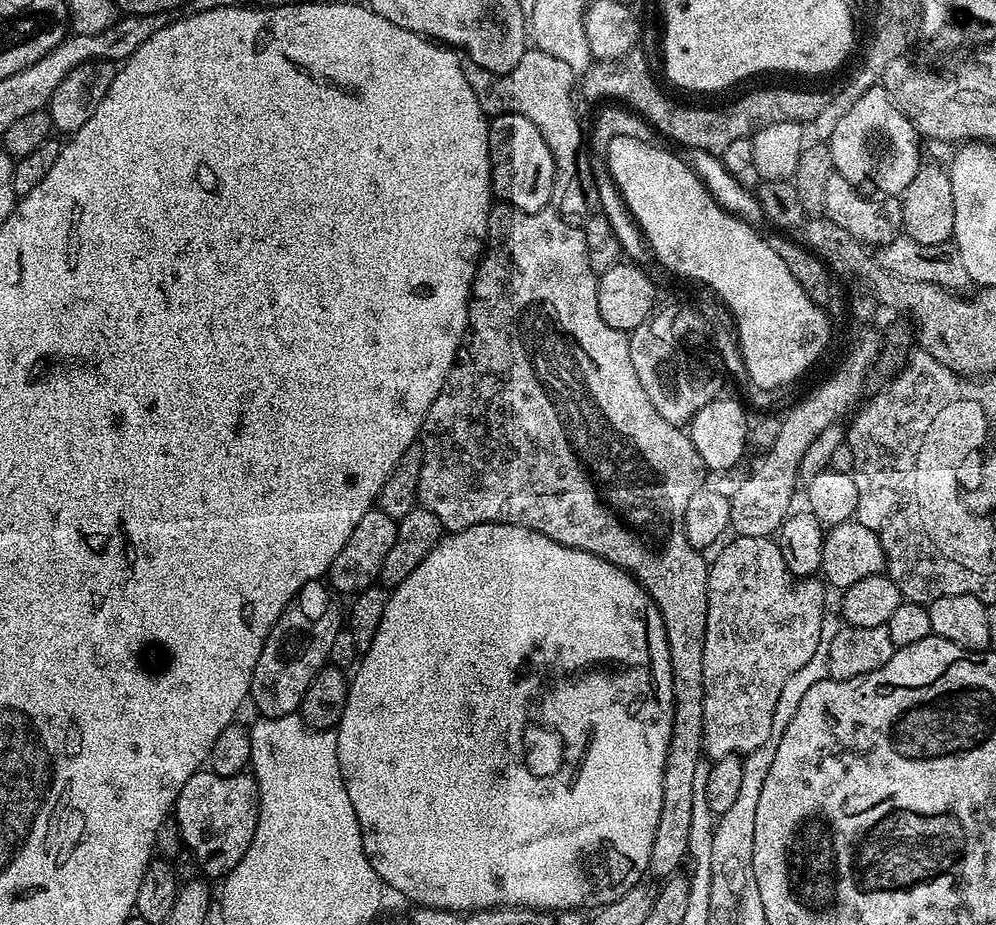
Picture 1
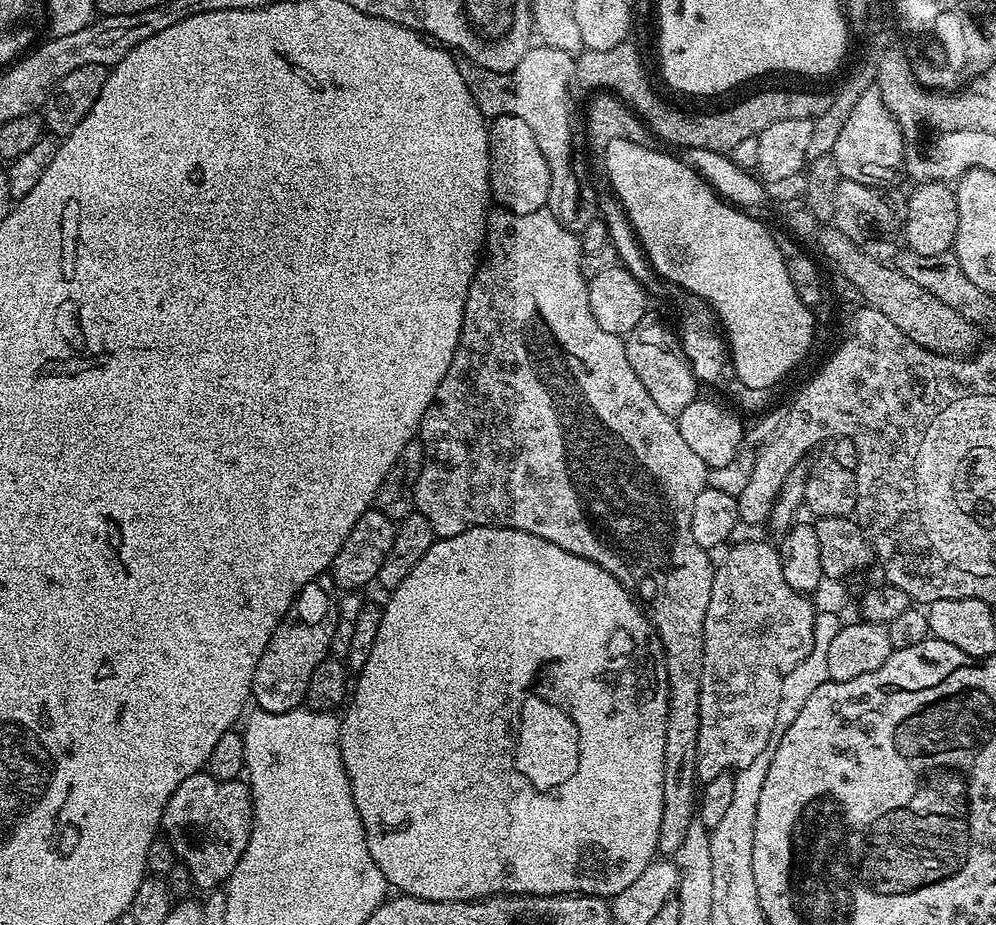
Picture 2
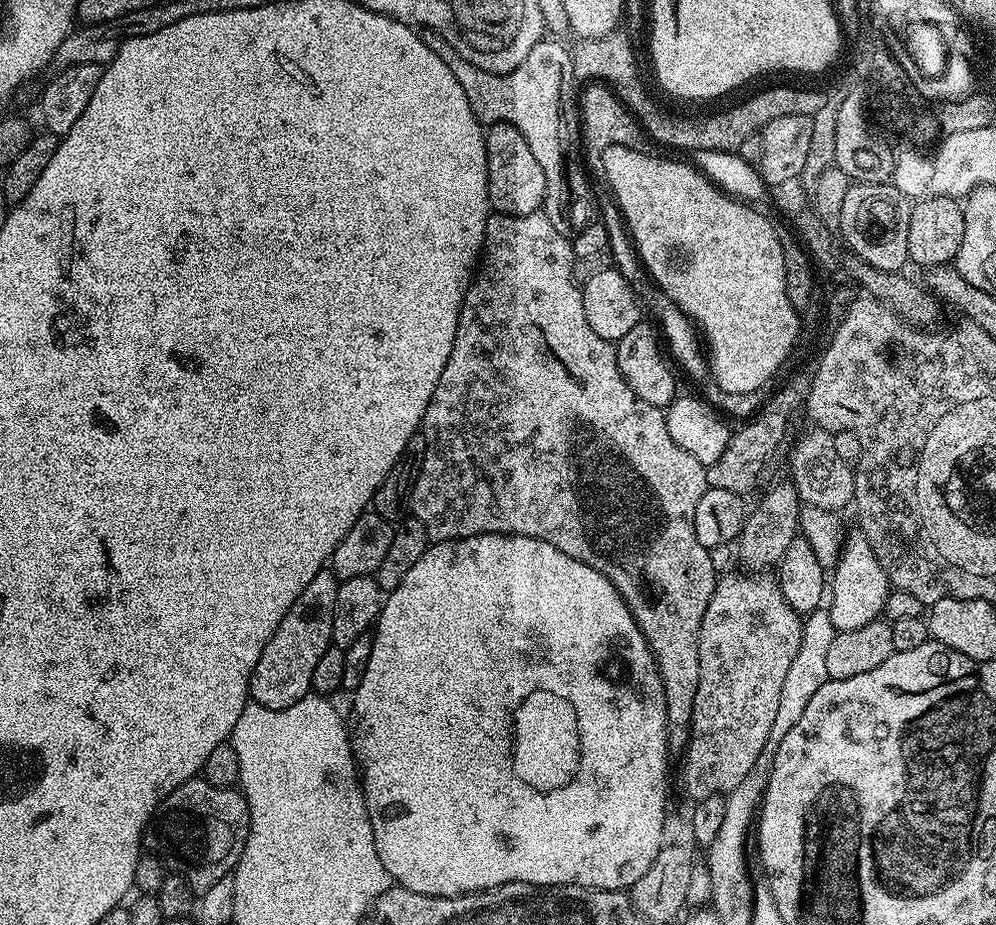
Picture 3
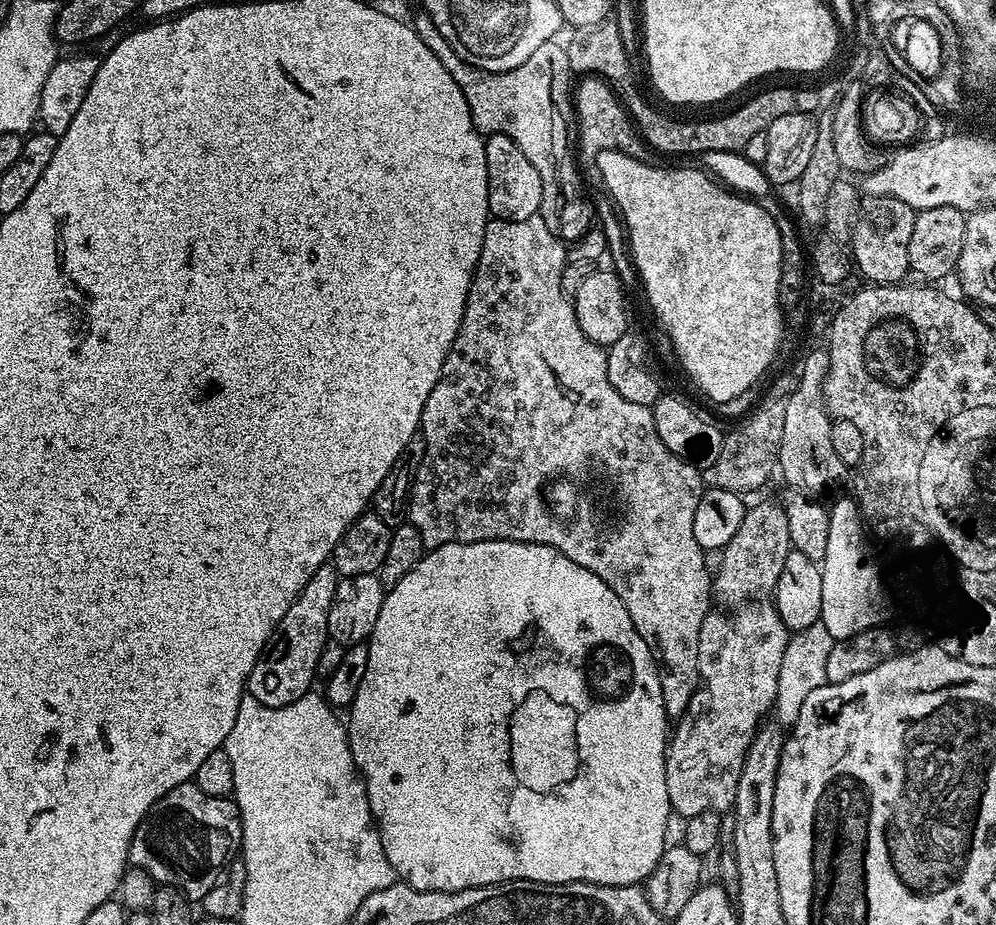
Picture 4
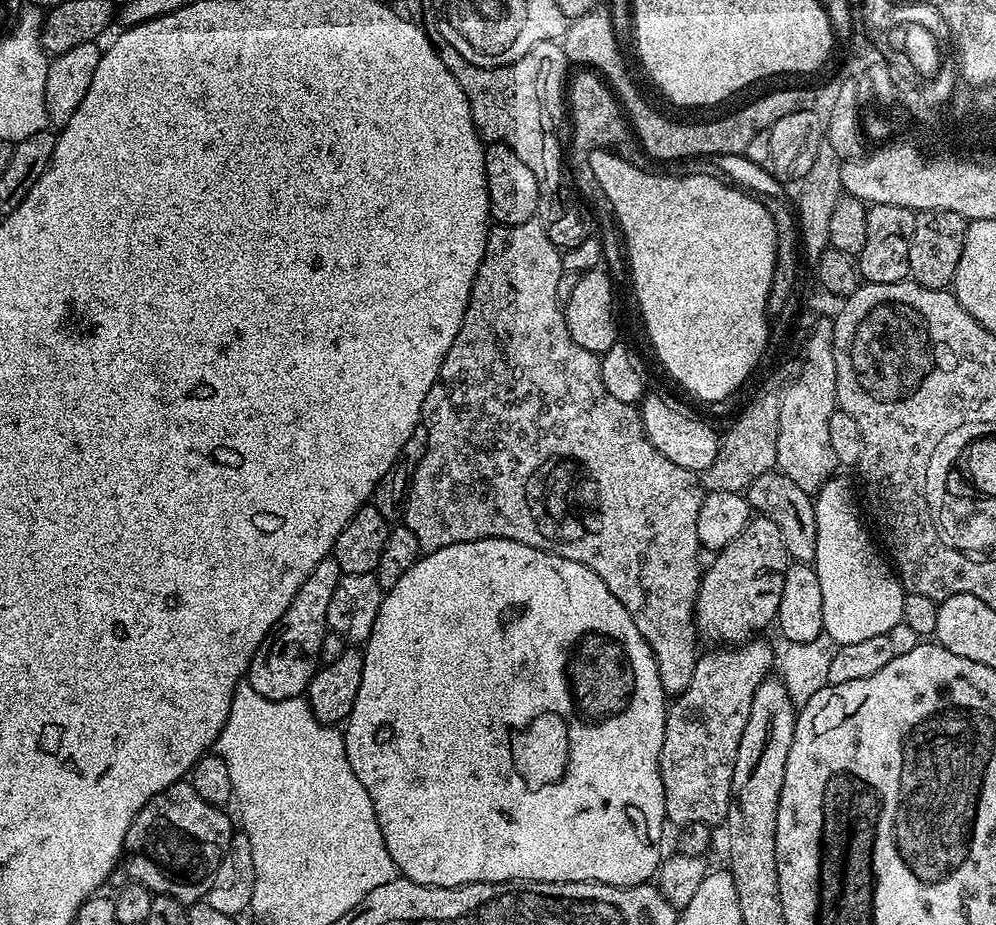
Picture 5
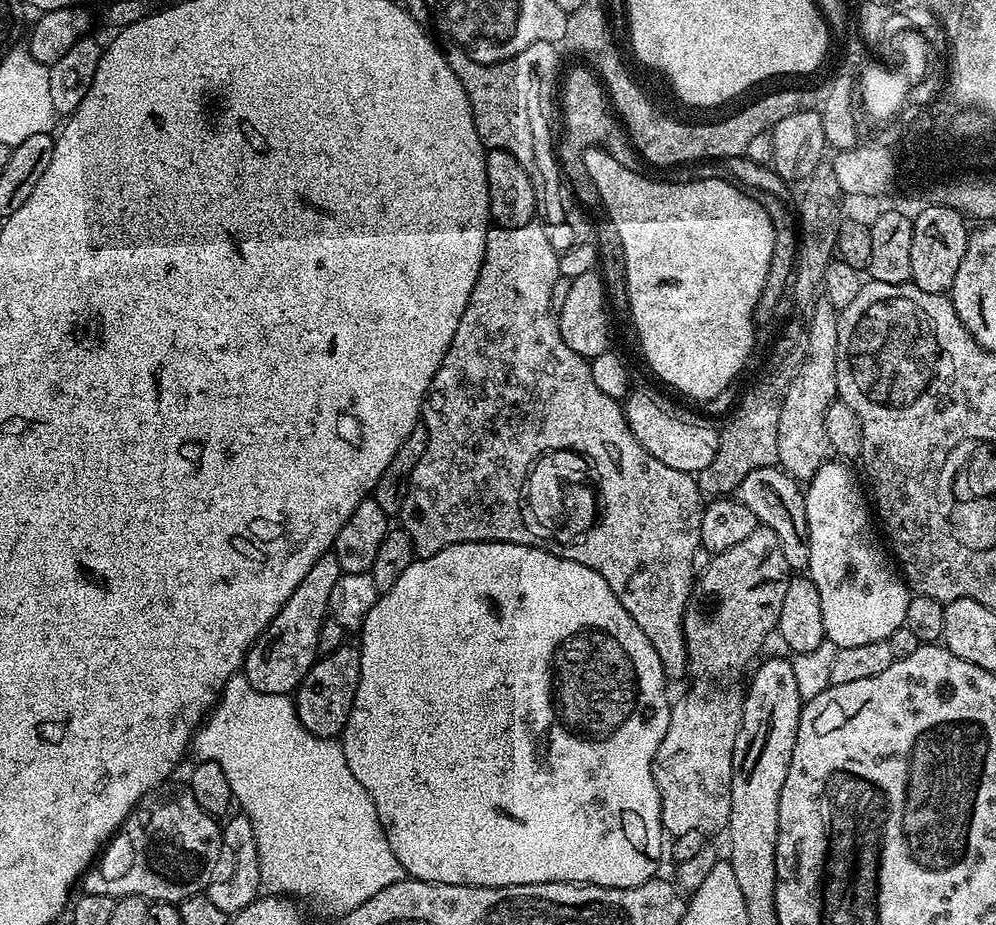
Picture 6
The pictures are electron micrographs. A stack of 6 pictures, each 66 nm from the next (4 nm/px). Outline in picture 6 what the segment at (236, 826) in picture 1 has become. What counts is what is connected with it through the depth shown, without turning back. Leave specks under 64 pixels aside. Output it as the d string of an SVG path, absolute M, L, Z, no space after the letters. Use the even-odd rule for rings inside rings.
M165 782L160 787L150 790L132 809L132 813L124 819L124 825L120 827L115 836L111 837L103 845L102 851L98 857L98 863L89 868L82 877L82 888L87 894L102 894L103 896L110 896L119 898L121 896L141 896L143 900L149 902L163 902L166 904L179 905L181 902L189 900L191 896L201 895L207 889L210 878L212 877L212 864L218 858L220 853L220 846L222 843L222 828L218 823L217 817L210 815L206 810L202 810L202 806L198 806L198 802L194 798L192 789L185 786L183 783L172 784L173 782Z

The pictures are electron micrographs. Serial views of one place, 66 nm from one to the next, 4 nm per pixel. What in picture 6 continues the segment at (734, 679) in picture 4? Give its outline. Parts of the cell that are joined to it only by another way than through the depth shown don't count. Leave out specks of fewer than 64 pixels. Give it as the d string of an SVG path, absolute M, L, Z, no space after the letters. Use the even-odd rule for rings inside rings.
M696 688L688 692L680 701L670 707L670 722L666 726L666 734L662 734L662 742L654 754L652 773L656 789L660 795L660 821L664 823L664 831L675 838L687 834L689 830L698 830L711 834L727 829L730 818L730 786L732 785L732 755L734 742L742 722L741 693L715 692L712 688Z

